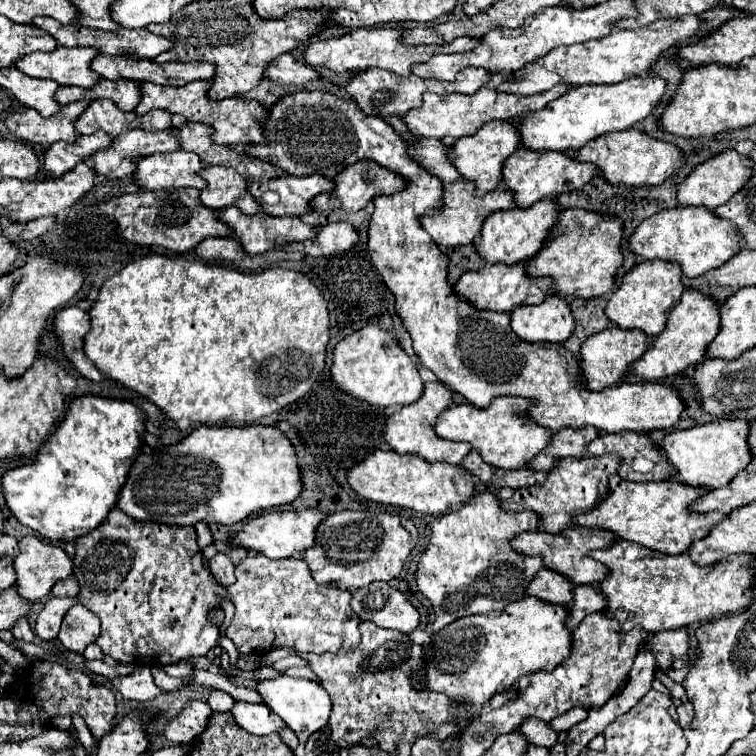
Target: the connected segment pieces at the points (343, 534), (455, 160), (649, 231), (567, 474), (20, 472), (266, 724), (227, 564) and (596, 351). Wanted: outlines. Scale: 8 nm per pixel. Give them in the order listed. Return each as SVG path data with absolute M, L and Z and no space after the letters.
M339 511L331 513L319 525L315 547L307 549L303 559L317 583L335 581L339 589L355 591L373 581L391 581L399 577L403 563L415 549L417 541L419 531L407 517L371 511Z
M495 119L495 121L489 121L487 125L483 125L475 135L457 139L449 159L465 179L475 181L475 185L477 185L475 195L483 197L485 193L495 191L501 185L501 181L503 181L503 177L501 177L503 175L503 171L501 171L503 163L517 149L519 149L519 129L515 125L511 125L509 121Z
M675 207L645 219L629 239L629 249L645 259L665 259L681 265L685 277L699 277L711 269L717 269L735 253L741 251L743 235L731 225L715 217L713 211L705 207Z
M615 455L583 457L583 459L567 457L549 471L551 475L547 475L545 483L521 489L523 499L529 505L529 509L539 515L539 519L543 523L541 531L561 533L563 529L573 525L573 519L579 513L595 509L597 501L603 501L603 497L609 495L609 477L617 475L617 471L619 471L619 457L615 457Z
M85 395L73 399L65 421L41 447L33 465L11 469L1 487L11 513L19 523L41 533L49 541L73 541L99 527L119 497L119 485L127 479L131 461L139 455L147 413L131 401Z
M237 701L231 713L233 713L233 719L253 735L279 733L281 729L287 727L283 725L281 717L275 717L275 713L267 709L267 705L251 705L251 703Z
M217 553L213 559L211 559L211 575L215 577L215 581L219 585L231 585L235 581L235 575L233 575L233 563L229 559L229 555L225 553Z
M609 327L597 335L591 335L581 347L581 369L585 377L585 385L593 391L601 391L605 387L619 385L623 377L629 373L629 365L639 361L643 353L649 349L649 337L641 329L621 329Z

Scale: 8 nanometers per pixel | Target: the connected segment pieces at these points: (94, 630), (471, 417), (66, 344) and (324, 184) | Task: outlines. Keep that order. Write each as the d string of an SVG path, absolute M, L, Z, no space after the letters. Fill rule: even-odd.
M77 603L65 615L57 639L65 649L83 653L85 647L95 643L97 637L99 637L99 619L91 611L87 611L81 603Z
M497 397L485 409L469 403L453 405L437 419L435 433L443 439L471 443L489 465L501 469L521 469L527 467L527 463L551 443L551 435L555 435L555 431L547 431L543 425L527 417L529 405L531 401L525 397Z
M77 305L63 307L55 315L55 331L63 343L65 357L73 363L73 367L83 377L93 379L93 381L105 381L103 373L99 373L99 369L93 365L91 359L87 359L87 355L83 351L83 337L87 333L87 329L89 329L87 311L83 311Z
M283 175L271 181L259 181L249 183L249 193L261 203L265 213L269 215L299 215L299 213L311 213L311 199L315 199L319 193L331 191L333 181L323 175L311 175L311 177L291 177ZM275 191L279 195L279 201L275 205L263 203L263 193Z

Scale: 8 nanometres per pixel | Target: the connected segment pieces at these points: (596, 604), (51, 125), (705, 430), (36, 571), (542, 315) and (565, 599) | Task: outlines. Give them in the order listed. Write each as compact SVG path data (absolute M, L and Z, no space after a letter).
M579 585L573 589L575 597L571 603L571 611L569 611L569 619L567 625L571 629L575 629L587 615L591 613L599 613L603 611L603 605L607 605L607 599L599 593L599 587L595 585Z
M87 99L75 101L71 105L65 105L65 109L53 117L39 117L35 109L23 109L11 113L5 125L11 131L11 135L19 141L41 145L51 145L55 141L71 143L77 139L73 123L87 109L87 105L89 105Z
M721 419L667 433L659 445L667 453L667 459L677 467L677 481L687 481L687 485L695 487L709 485L717 489L731 483L735 475L739 475L753 461L753 453L749 449L749 429L751 423L745 419Z
M27 535L19 541L19 555L15 557L15 571L17 571L17 589L19 595L31 603L43 599L55 581L67 579L73 573L73 559L57 545L45 543L33 535Z
M549 295L539 305L523 305L511 313L511 329L523 339L523 341L547 341L547 343L563 343L573 333L575 319L571 317L569 303L559 295Z
M541 569L527 587L527 593L549 603L569 605L573 587L575 585L571 585L571 581L567 581L567 577L563 577L561 573L551 573L551 569Z

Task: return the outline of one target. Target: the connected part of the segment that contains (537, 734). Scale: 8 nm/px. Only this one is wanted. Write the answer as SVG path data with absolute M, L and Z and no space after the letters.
M535 717L527 719L527 721L521 725L519 731L527 737L529 743L533 743L533 745L543 745L543 747L547 747L547 749L551 749L551 747L557 743L557 737L559 737L559 733L557 733L547 721L539 721L539 719L535 719Z

